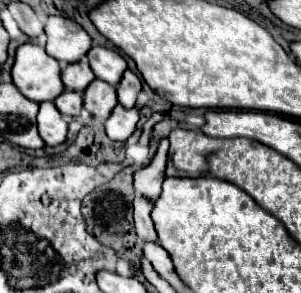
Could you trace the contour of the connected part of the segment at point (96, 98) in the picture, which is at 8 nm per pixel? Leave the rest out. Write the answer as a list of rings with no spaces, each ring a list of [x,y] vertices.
[[[93,80],[87,90],[83,92],[83,106],[101,120],[107,120],[107,116],[113,112],[117,104],[115,96],[115,86],[103,82],[103,80]]]

